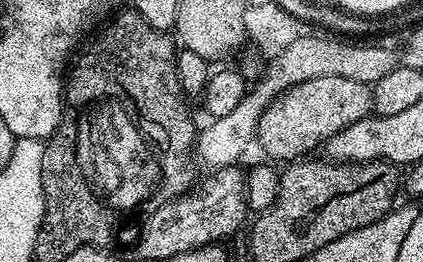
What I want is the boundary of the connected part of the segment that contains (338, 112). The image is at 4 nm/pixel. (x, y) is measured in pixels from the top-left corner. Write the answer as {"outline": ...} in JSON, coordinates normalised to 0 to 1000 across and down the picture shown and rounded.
{"outline":[[[740,294],[671,347],[622,424],[608,489],[608,546],[622,557],[634,611],[707,615],[733,595],[752,550],[771,550],[785,519],[806,508],[806,492],[875,435],[877,332],[870,321],[823,294]]]}

